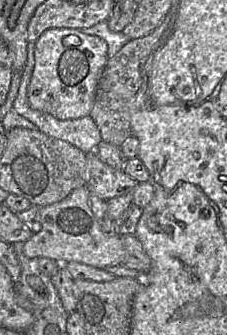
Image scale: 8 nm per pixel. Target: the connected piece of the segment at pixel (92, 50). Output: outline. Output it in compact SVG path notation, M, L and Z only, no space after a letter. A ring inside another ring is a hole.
M55 28L45 31L35 42L35 63L27 91L30 108L59 120L89 116L98 79L108 60L107 49L103 39L86 35L81 30ZM70 35L77 36L80 44L66 46L63 40Z

